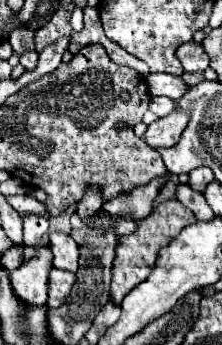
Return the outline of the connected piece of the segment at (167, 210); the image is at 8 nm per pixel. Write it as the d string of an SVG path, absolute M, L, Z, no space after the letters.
M170 199L166 203L160 203L154 213L150 217L146 217L144 221L138 221L138 231L134 235L128 235L128 237L120 237L120 245L118 245L118 251L116 251L116 259L114 259L114 265L112 265L112 285L110 285L110 299L112 303L122 303L124 295L130 293L138 283L142 283L152 267L154 267L154 261L156 261L156 253L166 247L186 225L192 225L196 223L196 217L190 209L186 209L180 201L176 199Z

